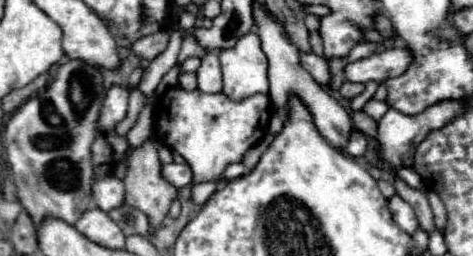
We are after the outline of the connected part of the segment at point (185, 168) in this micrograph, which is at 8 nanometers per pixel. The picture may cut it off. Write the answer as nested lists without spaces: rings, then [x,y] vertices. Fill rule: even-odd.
[[[170,162],[170,164],[162,166],[162,178],[166,178],[166,182],[170,182],[172,186],[182,188],[182,186],[192,182],[192,170],[188,164]]]

